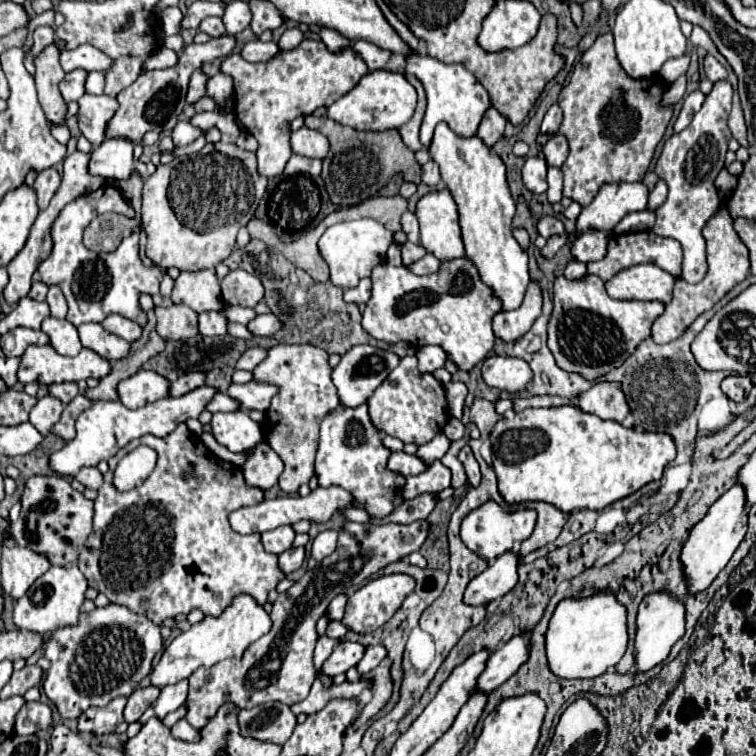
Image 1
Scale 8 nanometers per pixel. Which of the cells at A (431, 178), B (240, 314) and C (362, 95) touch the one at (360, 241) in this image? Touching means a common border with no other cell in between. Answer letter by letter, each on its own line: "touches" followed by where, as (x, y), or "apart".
A: apart
B: apart
C: apart

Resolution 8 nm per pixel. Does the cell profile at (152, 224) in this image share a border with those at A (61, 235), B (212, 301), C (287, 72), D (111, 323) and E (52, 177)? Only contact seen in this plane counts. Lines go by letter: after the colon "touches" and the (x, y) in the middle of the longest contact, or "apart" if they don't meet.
A: touches (158, 266)
B: touches (197, 270)
C: touches (258, 170)
D: apart
E: apart

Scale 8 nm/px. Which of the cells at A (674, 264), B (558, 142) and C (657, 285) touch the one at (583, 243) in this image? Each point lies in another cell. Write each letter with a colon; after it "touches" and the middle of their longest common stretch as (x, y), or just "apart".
A: touches (605, 253)
B: apart
C: apart

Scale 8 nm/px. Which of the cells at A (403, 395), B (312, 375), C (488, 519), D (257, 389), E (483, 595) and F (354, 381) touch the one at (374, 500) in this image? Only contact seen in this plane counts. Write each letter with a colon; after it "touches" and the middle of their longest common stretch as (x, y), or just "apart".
A: touches (371, 420)
B: touches (318, 437)
C: apart
D: apart
E: apart
F: touches (352, 407)

